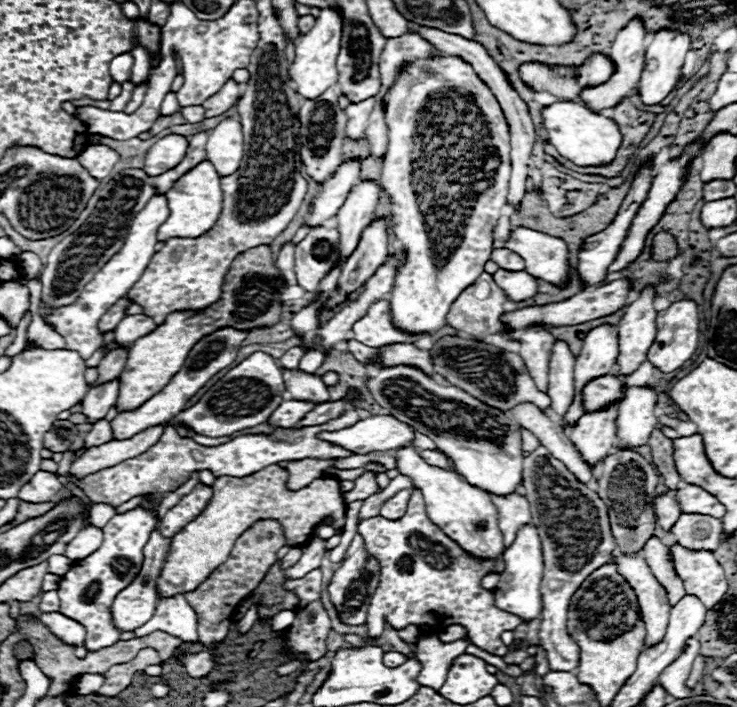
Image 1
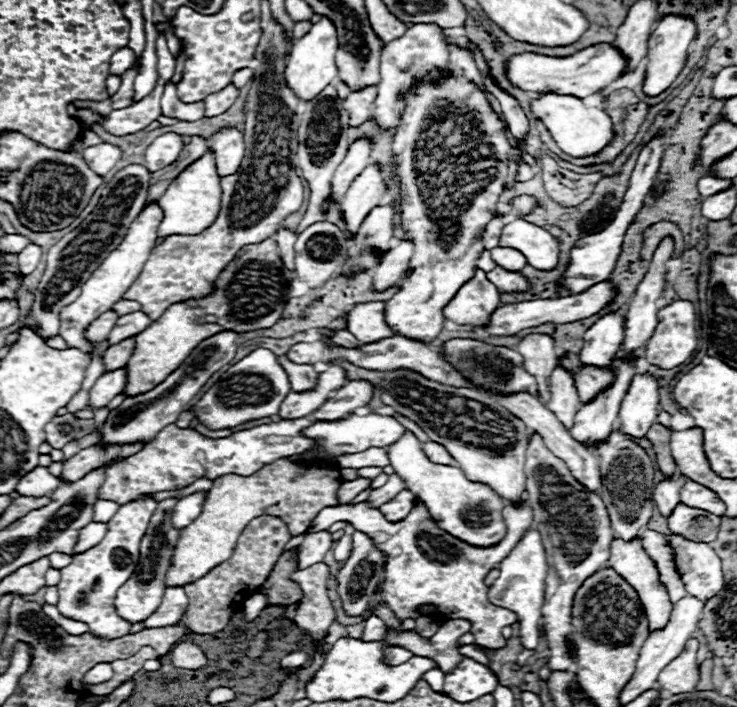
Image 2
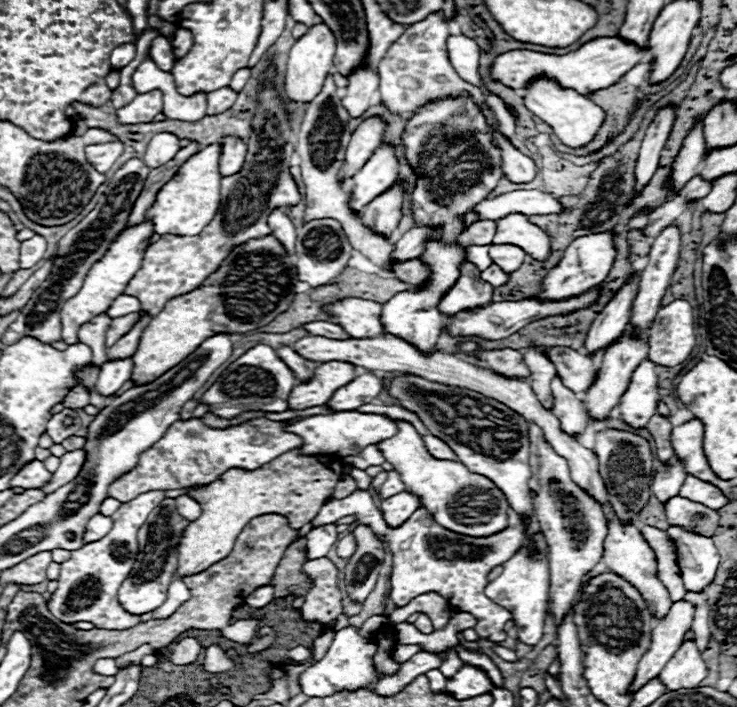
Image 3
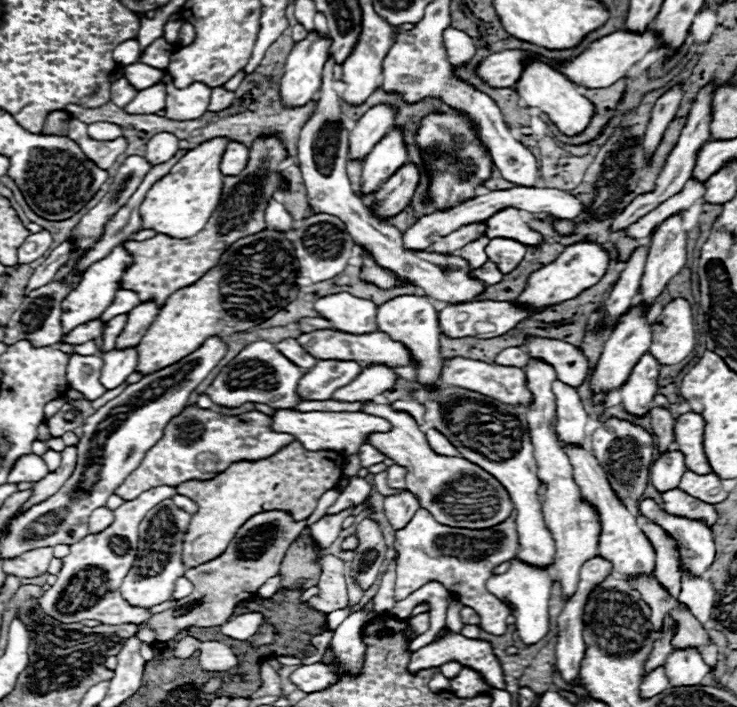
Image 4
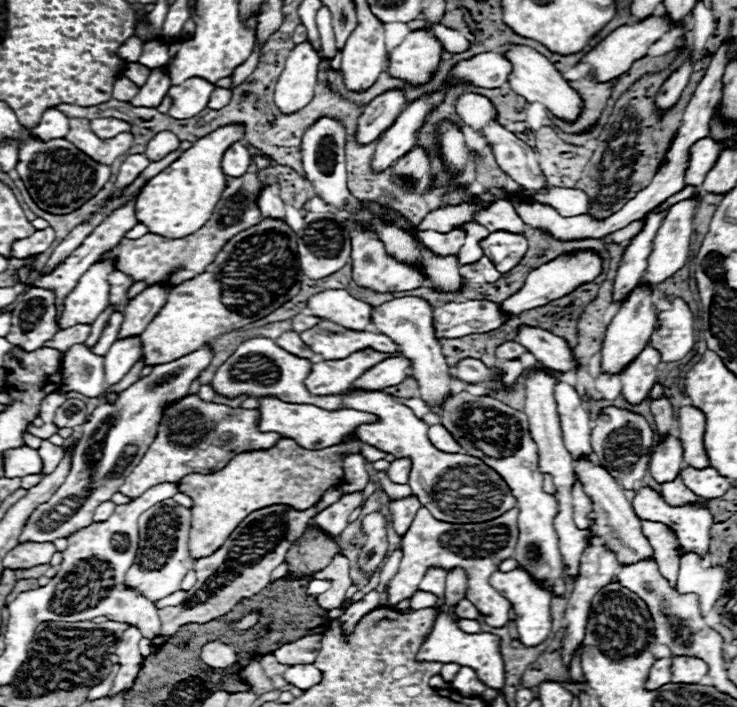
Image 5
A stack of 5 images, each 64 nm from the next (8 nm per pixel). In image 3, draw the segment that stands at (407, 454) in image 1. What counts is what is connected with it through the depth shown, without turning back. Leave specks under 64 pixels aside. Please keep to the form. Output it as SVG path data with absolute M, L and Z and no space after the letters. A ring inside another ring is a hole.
M396 420L396 424L398 424L396 436L392 436L388 440L382 440L382 444L378 444L378 448L384 454L384 458L394 466L394 470L400 472L400 476L402 476L402 480L406 484L406 490L412 492L412 494L416 494L420 498L420 504L424 508L428 508L428 512L432 512L434 520L440 526L450 528L450 530L460 532L460 534L468 534L468 536L488 536L488 534L494 534L494 532L498 532L502 528L506 528L510 504L504 498L504 494L486 476L468 472L468 468L464 468L464 464L460 464L458 460L436 460L426 450L422 436L416 432L416 428L410 422ZM480 490L484 490L486 494L480 492ZM490 496L496 500L496 510L494 510L494 516L488 522L488 526L482 526L482 524L468 526L468 524L460 524L456 520L456 518L462 518L462 516L474 516L476 514L474 508L478 508L478 506L492 504L492 498ZM456 498L458 498L458 502L456 502ZM450 504L456 506L456 508L452 508L452 512L454 512L456 518L450 514Z

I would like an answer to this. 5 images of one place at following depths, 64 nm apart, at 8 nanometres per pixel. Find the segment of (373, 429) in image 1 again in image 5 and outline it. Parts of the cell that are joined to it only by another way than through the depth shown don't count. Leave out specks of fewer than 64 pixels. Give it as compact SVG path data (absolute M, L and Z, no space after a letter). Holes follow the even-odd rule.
M260 396L258 400L258 412L260 412L260 420L258 420L258 428L262 428L262 432L278 432L286 438L296 440L300 446L308 448L308 450L320 450L320 448L328 448L334 444L340 444L340 440L344 436L354 436L354 428L362 422L374 422L376 416L366 414L366 412L358 412L354 408L344 408L344 410L324 410L318 408L314 404L290 404L290 402L282 402L276 396Z

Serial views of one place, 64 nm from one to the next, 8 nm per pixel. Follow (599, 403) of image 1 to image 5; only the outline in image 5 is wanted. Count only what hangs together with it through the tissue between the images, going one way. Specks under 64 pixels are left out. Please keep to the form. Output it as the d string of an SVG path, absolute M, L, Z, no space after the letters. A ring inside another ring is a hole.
M520 326L518 328L518 342L526 350L530 350L548 368L566 372L576 366L568 344L560 336L554 336L548 330L542 330L536 326Z

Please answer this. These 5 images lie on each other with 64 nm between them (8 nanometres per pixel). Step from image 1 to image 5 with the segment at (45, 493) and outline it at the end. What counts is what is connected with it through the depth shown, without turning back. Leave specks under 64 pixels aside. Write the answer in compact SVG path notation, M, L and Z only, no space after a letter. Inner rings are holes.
M20 446L12 448L12 452L4 452L4 474L8 478L40 474L40 470L42 470L42 460L38 452L30 446Z

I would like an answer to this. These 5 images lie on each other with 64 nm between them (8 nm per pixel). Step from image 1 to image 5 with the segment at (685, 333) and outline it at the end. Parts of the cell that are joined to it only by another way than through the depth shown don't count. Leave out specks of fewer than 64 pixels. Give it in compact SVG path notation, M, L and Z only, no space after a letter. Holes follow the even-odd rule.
M682 298L672 300L670 308L658 314L658 322L652 334L652 346L660 352L662 362L678 362L694 348L694 316Z

